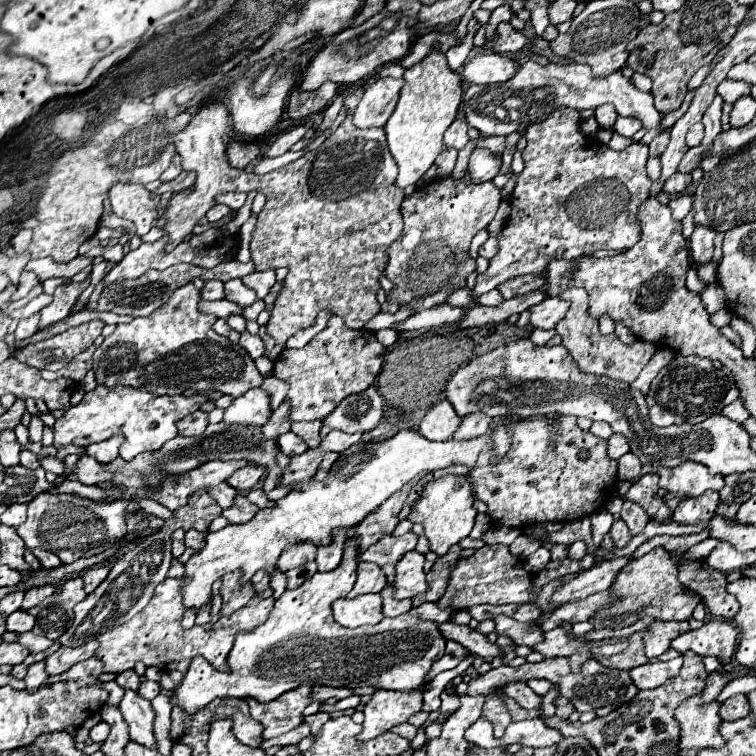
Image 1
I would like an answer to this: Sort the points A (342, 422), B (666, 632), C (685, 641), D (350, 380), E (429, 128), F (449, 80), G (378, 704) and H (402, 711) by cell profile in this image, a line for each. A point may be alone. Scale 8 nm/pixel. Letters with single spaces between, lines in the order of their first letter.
A
B
C
D
E F
G H

